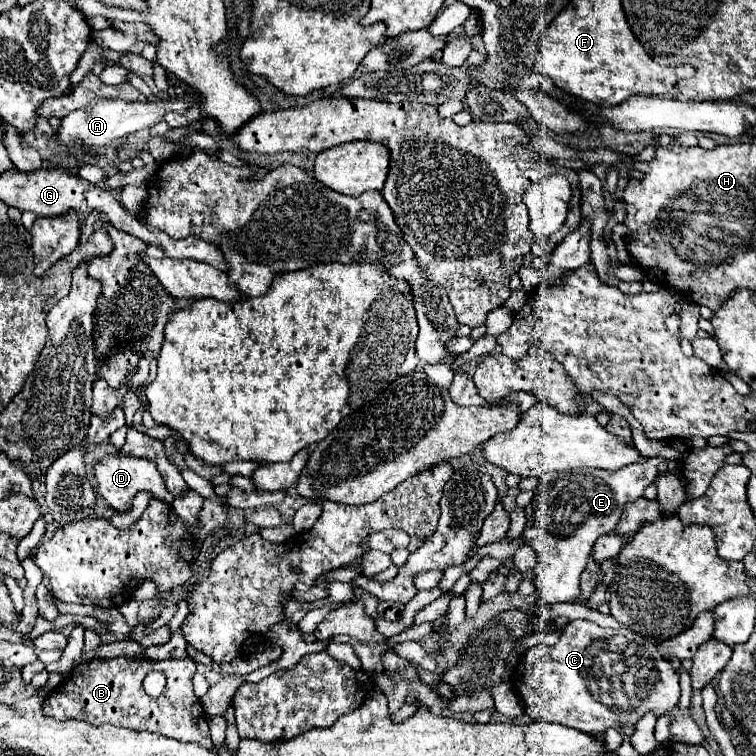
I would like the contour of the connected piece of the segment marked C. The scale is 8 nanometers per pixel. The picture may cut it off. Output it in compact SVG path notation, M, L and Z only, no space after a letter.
M574 619L570 621L558 643L556 645L536 645L536 647L530 647L526 653L524 653L524 661L520 665L520 671L516 673L516 681L514 681L514 687L516 691L520 693L522 697L522 703L524 703L524 713L532 719L532 721L538 721L538 723L560 723L560 725L566 725L566 727L572 727L572 729L582 729L582 733L594 733L594 737L606 737L606 729L608 727L624 727L624 725L634 725L638 723L638 719L642 719L648 711L652 711L656 717L662 717L666 713L670 713L678 701L680 701L680 685L678 685L678 675L674 671L674 667L664 661L662 657L658 659L652 659L652 657L644 657L642 655L642 639L632 633L632 631L626 631L626 629L608 629L608 627L600 627L596 625L594 621L582 621L582 619Z

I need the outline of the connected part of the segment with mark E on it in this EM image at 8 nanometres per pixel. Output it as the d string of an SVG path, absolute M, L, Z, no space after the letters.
M648 457L644 463L626 465L618 471L604 469L574 469L562 473L546 473L538 479L536 493L526 507L526 527L522 537L536 553L533 583L542 603L577 602L580 595L580 576L592 553L594 541L610 533L628 501L642 497L644 489L654 483L658 463L664 457Z

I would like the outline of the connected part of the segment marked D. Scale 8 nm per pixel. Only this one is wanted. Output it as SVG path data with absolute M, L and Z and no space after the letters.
M116 453L114 457L104 457L96 467L94 467L96 479L100 483L100 493L108 501L108 505L118 511L118 513L128 513L132 509L132 499L140 491L152 493L156 499L174 499L172 493L166 489L166 483L162 475L158 473L158 467L154 461L144 459L144 457L128 457L122 453Z

